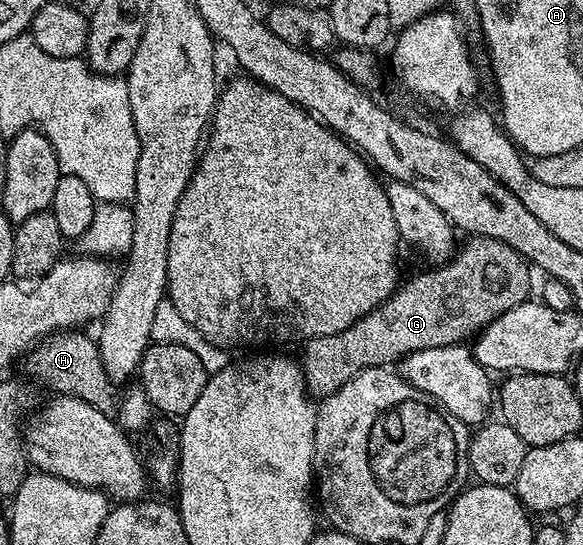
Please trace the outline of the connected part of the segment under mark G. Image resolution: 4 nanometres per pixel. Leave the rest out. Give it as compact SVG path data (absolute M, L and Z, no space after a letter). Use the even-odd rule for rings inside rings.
M476 235L466 241L468 243L464 247L462 244L447 262L427 269L431 271L423 271L420 275L413 276L407 284L404 282L394 295L380 303L374 311L368 311L357 319L353 325L349 325L349 329L306 340L304 347L307 348L303 351L301 366L308 392L315 397L326 397L341 389L345 381L357 377L357 373L370 367L390 368L409 353L417 353L421 349L441 349L466 344L474 340L479 332L485 330L501 313L528 302L532 268L517 249L493 237Z

